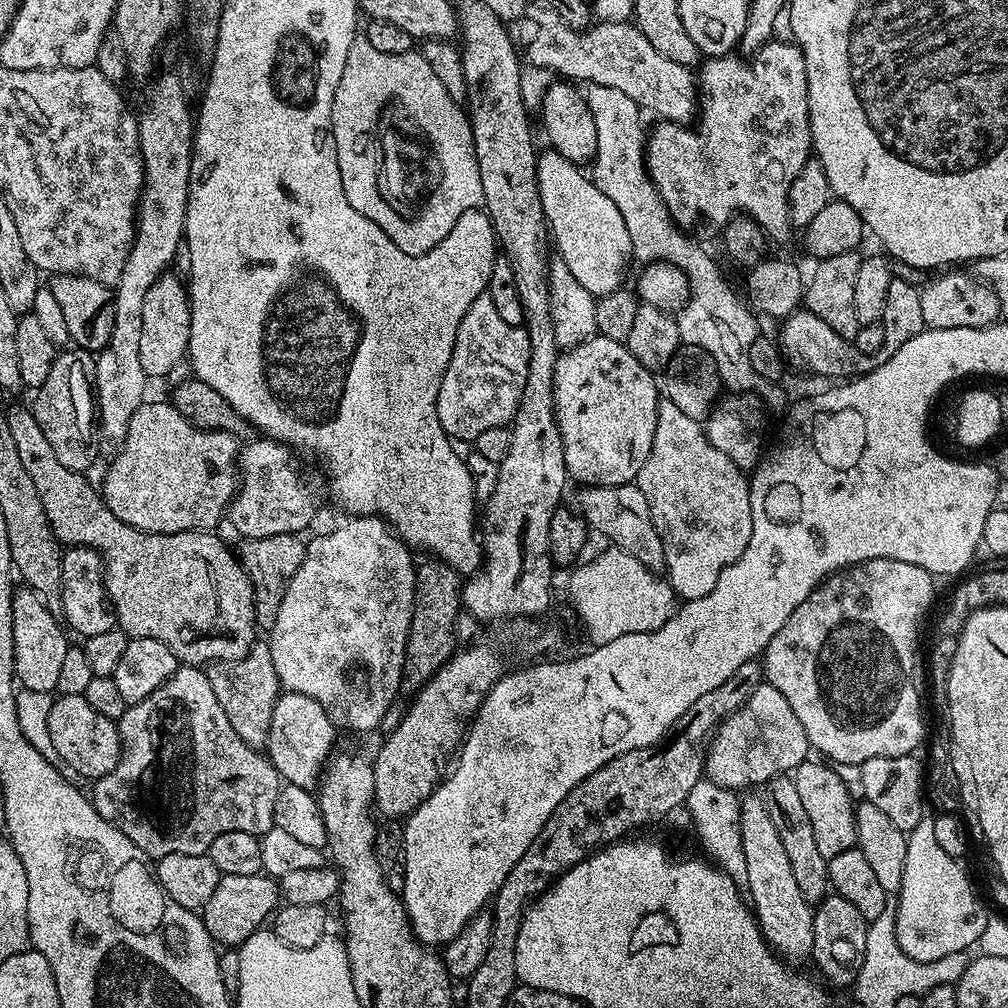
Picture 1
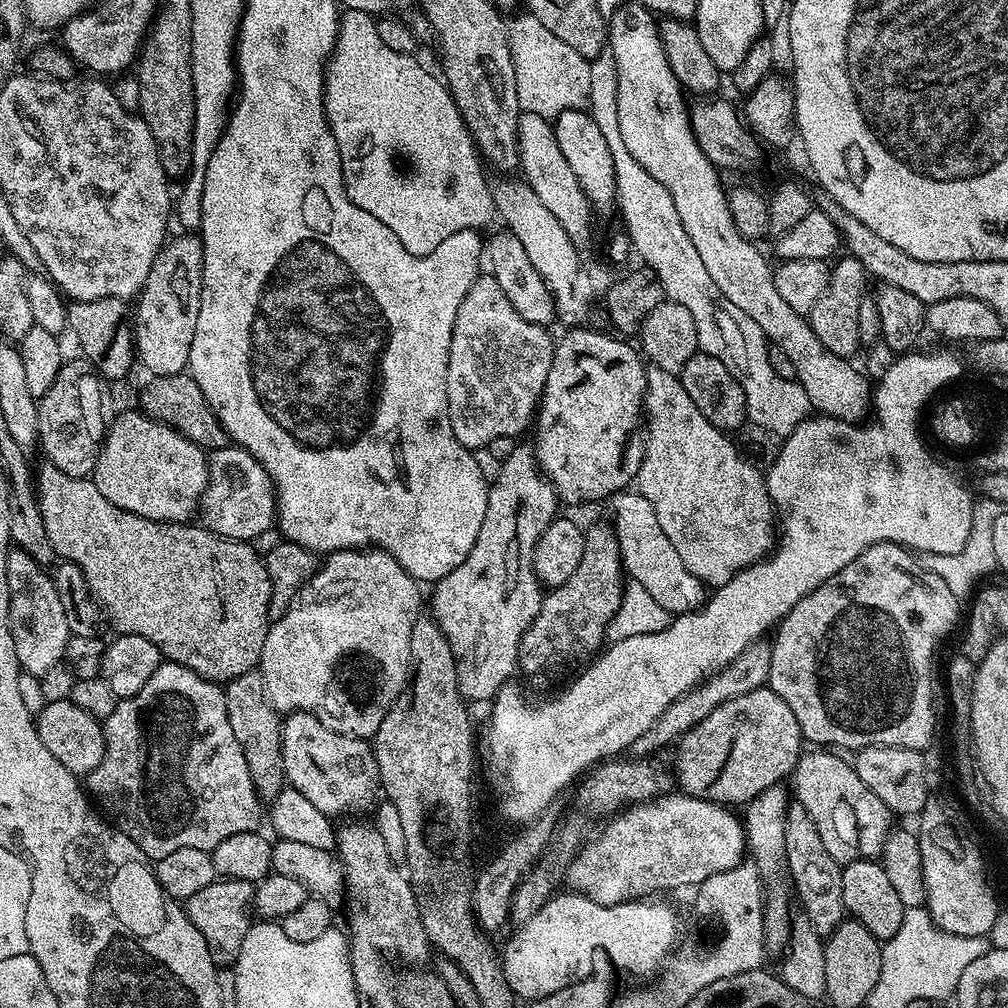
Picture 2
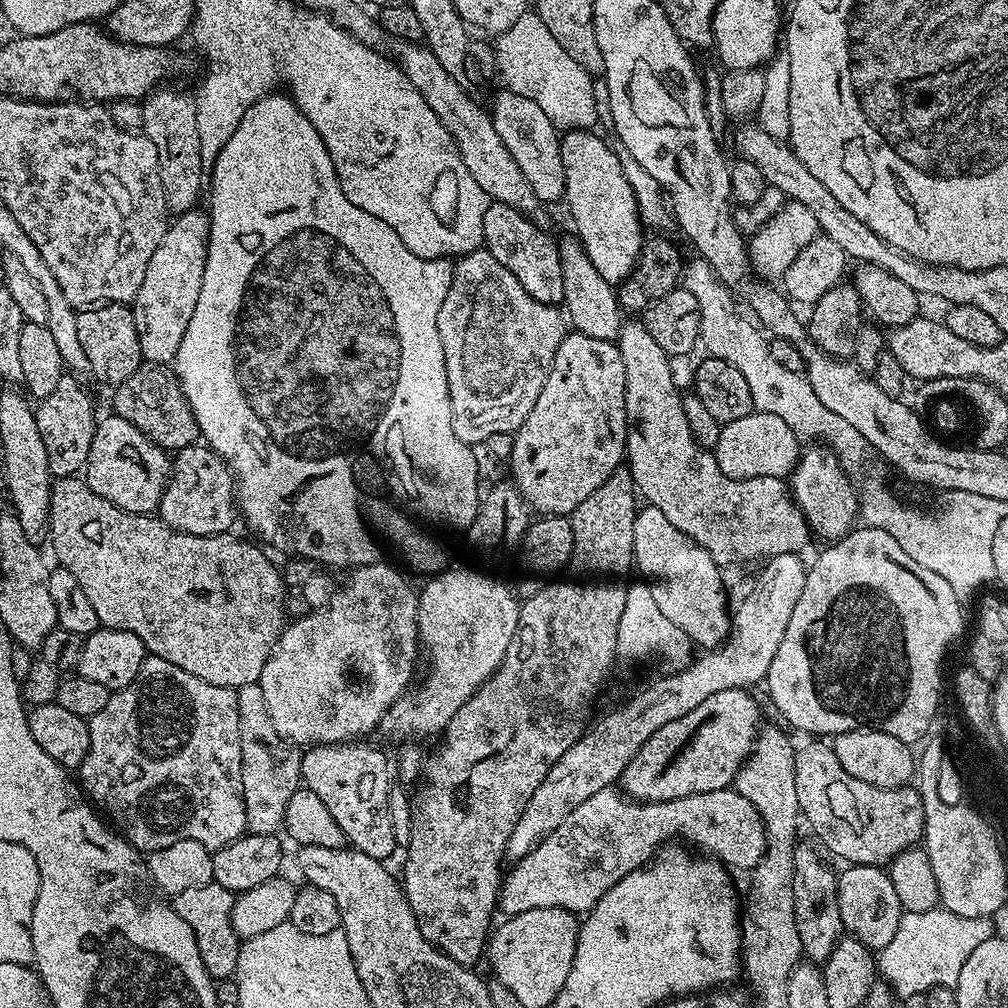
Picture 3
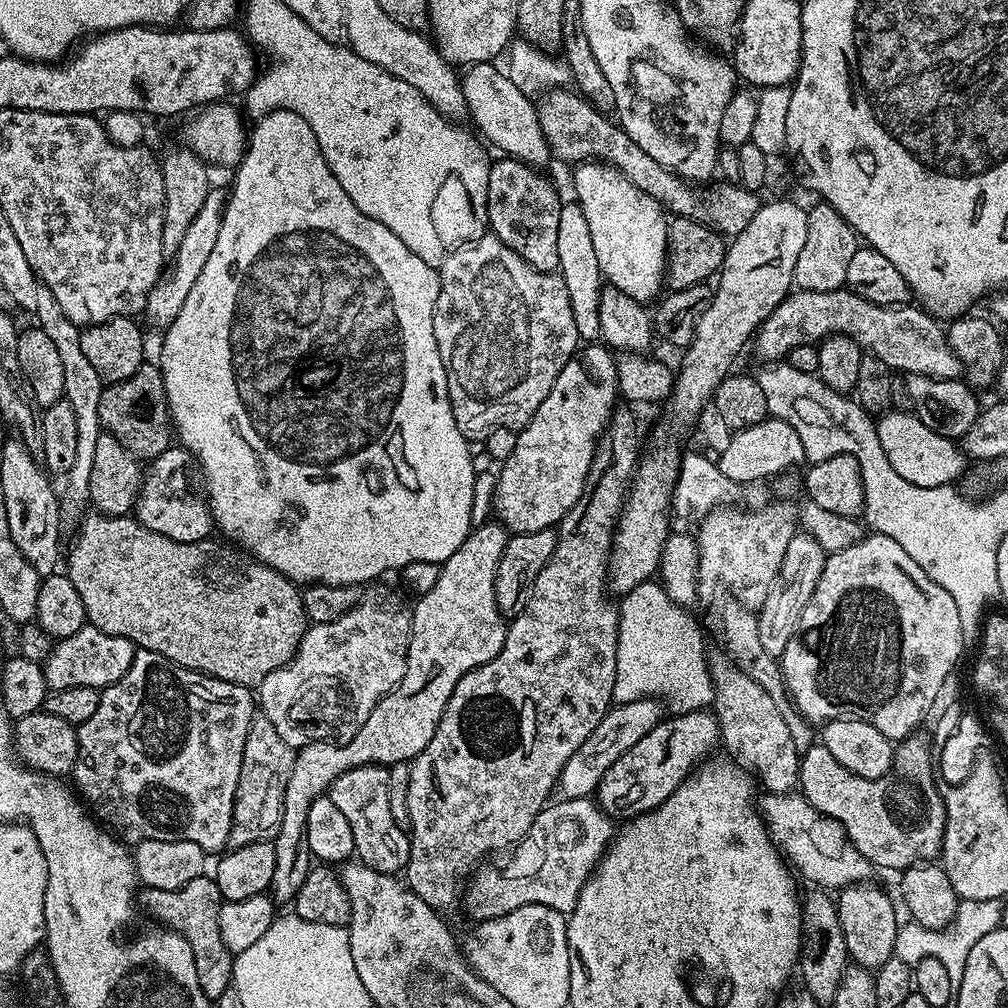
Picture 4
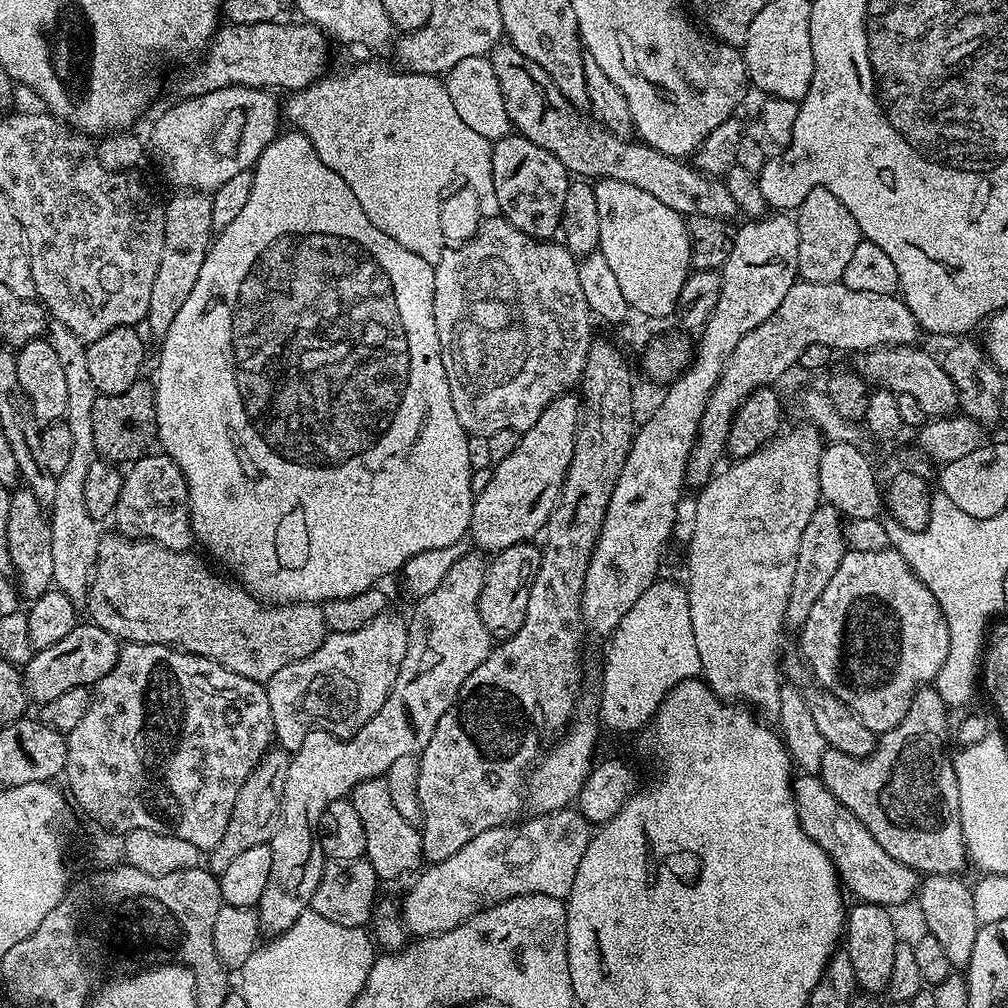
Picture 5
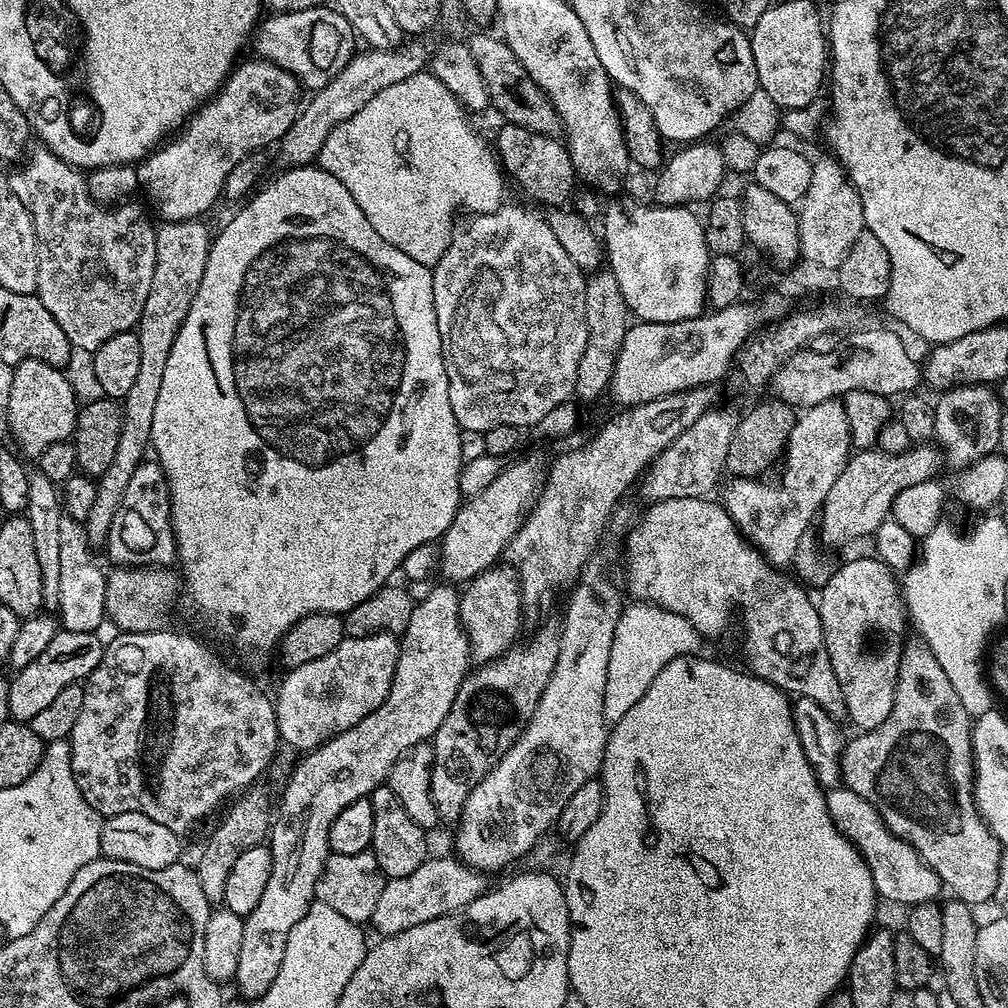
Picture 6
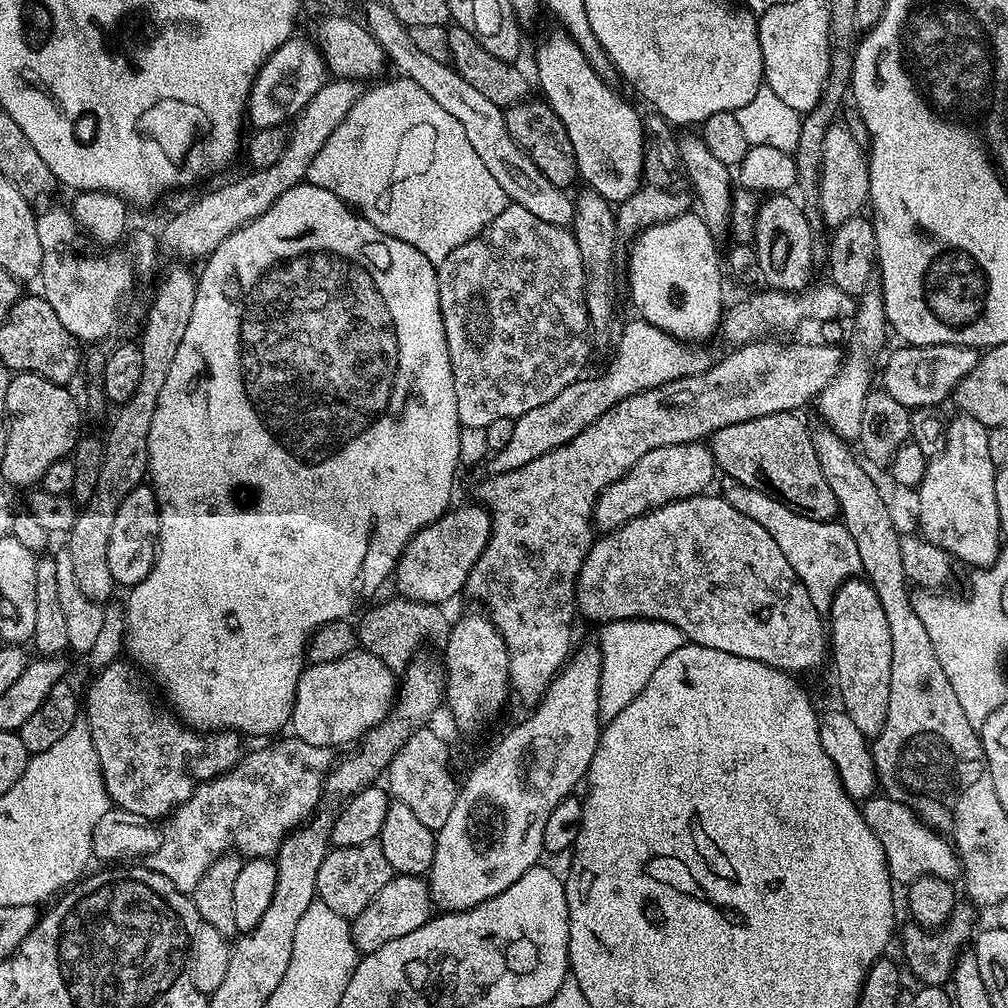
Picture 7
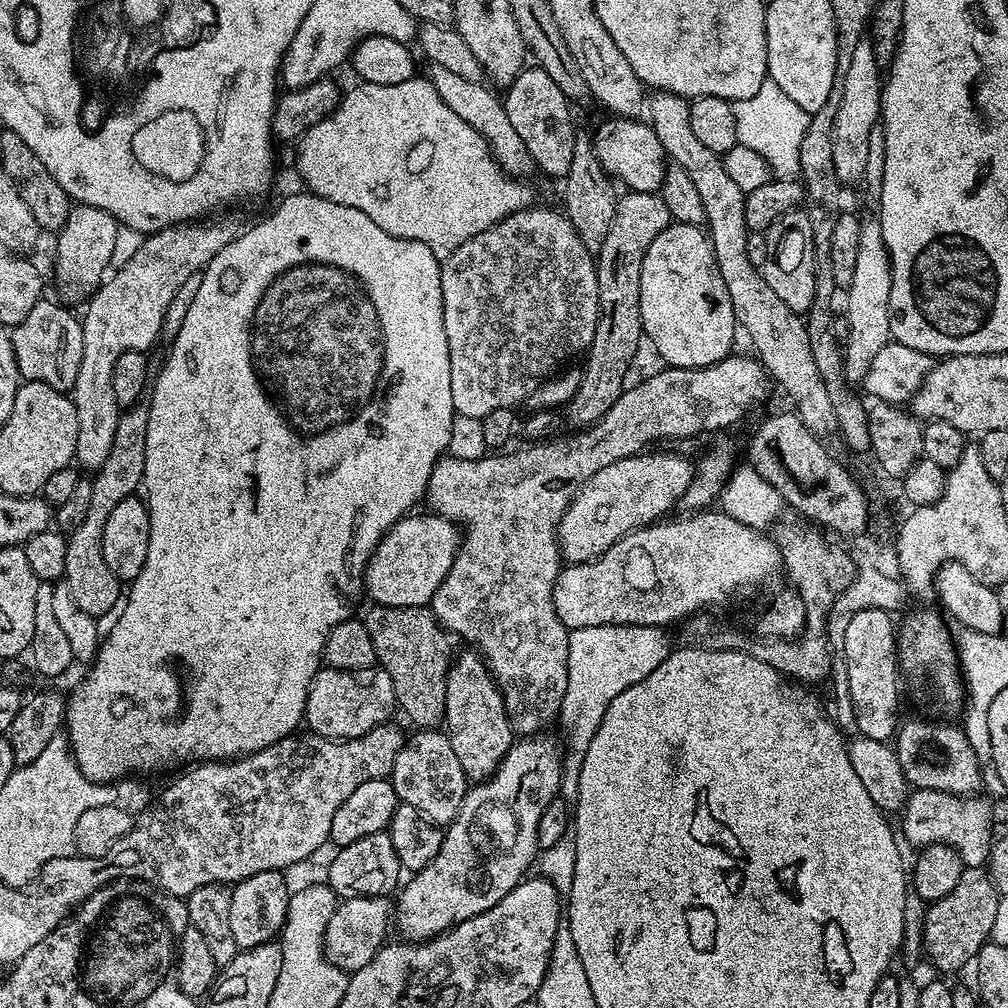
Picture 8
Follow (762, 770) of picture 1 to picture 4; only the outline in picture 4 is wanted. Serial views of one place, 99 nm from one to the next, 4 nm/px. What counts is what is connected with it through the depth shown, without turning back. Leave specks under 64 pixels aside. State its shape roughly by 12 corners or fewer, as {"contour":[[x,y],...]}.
{"contour":[[711,711],[661,719],[606,774],[613,818],[651,812],[721,743]]}

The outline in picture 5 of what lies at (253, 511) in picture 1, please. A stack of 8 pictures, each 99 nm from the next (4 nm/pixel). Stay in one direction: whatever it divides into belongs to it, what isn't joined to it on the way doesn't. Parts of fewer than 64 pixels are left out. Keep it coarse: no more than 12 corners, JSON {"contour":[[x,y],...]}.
{"contour":[[139,456],[123,473],[115,531],[166,550],[194,544],[178,462]]}

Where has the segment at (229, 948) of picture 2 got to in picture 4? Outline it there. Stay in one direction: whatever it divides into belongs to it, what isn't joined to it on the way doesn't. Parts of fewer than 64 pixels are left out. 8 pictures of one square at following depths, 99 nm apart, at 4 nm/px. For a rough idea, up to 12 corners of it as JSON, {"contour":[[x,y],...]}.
{"contour":[[202,875],[144,888],[142,908],[190,942],[198,986],[232,987],[234,954],[218,930],[222,897]]}

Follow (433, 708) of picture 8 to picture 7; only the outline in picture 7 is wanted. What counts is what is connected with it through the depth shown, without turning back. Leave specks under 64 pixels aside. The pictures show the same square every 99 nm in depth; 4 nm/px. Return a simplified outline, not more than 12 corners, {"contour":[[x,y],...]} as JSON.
{"contour":[[395,598],[358,623],[361,649],[403,673],[448,639],[438,604]]}

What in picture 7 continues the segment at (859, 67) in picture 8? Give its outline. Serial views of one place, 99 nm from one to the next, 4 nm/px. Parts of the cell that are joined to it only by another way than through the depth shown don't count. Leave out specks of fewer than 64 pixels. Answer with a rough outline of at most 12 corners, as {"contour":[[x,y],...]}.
{"contour":[[843,123],[822,144],[818,207],[835,230],[869,203],[865,149]]}

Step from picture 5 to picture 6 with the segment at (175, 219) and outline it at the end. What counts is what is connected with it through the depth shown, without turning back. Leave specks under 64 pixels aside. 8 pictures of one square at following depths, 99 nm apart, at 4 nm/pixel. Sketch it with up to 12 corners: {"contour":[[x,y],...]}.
{"contour":[[203,219],[156,229],[154,282],[134,331],[138,379],[114,462],[82,521],[107,545],[150,448],[170,350],[206,274]]}

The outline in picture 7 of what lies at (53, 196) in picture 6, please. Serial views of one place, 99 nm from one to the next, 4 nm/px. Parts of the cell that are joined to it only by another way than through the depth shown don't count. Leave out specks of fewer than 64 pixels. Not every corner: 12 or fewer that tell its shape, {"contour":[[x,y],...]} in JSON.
{"contour":[[67,207],[36,217],[38,285],[77,341],[106,339],[132,288]]}

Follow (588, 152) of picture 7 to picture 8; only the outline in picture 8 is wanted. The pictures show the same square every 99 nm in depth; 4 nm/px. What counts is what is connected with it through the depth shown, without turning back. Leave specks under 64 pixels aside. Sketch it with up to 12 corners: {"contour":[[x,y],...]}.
{"contour":[[608,118],[600,164],[633,192],[659,193],[666,157],[651,123]]}

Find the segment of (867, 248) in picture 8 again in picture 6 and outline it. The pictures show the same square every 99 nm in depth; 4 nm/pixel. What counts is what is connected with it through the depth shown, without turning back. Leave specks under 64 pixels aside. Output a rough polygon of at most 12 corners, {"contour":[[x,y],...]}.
{"contour":[[839,399],[803,409],[780,484],[731,481],[724,509],[791,565],[853,451]]}

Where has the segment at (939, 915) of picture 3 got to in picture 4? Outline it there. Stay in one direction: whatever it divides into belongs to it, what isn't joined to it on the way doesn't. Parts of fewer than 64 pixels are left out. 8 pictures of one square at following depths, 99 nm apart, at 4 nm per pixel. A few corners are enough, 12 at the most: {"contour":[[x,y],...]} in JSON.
{"contour":[[998,899],[960,900],[947,928],[897,927],[894,956],[938,958],[960,980],[983,935],[1001,927]]}

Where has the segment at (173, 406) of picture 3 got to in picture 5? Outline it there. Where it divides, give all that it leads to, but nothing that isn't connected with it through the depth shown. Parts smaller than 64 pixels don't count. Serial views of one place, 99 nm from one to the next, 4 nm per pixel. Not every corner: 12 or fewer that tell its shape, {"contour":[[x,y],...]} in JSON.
{"contour":[[151,383],[97,395],[99,459],[127,466],[157,439]]}

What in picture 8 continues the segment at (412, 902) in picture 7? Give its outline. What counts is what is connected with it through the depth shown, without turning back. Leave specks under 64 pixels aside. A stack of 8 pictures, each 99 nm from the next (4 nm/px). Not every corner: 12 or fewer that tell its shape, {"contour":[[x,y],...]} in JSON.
{"contour":[[388,896],[341,899],[326,926],[325,957],[362,970],[389,939]]}

